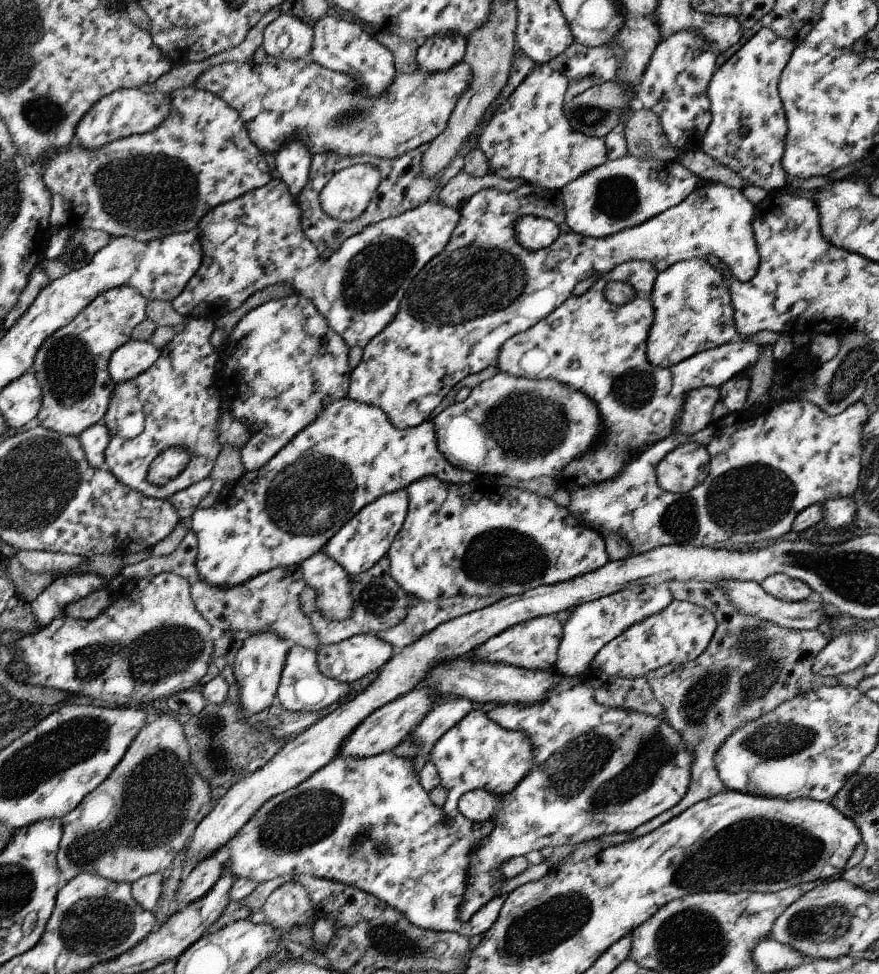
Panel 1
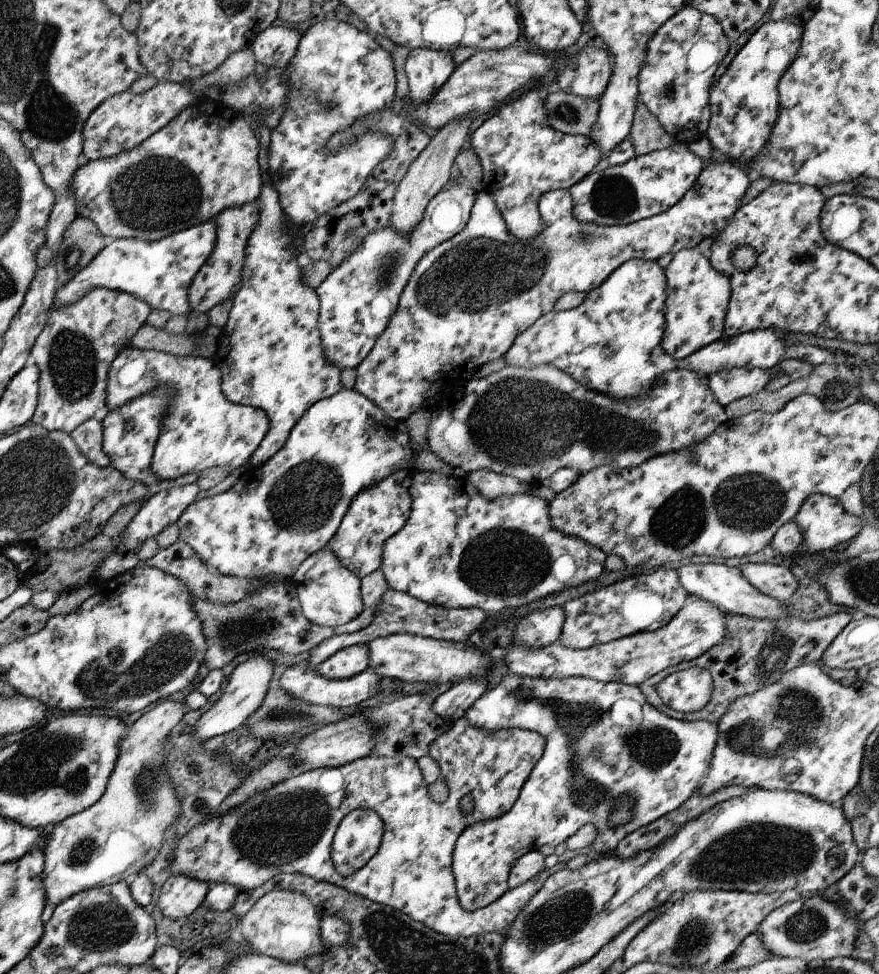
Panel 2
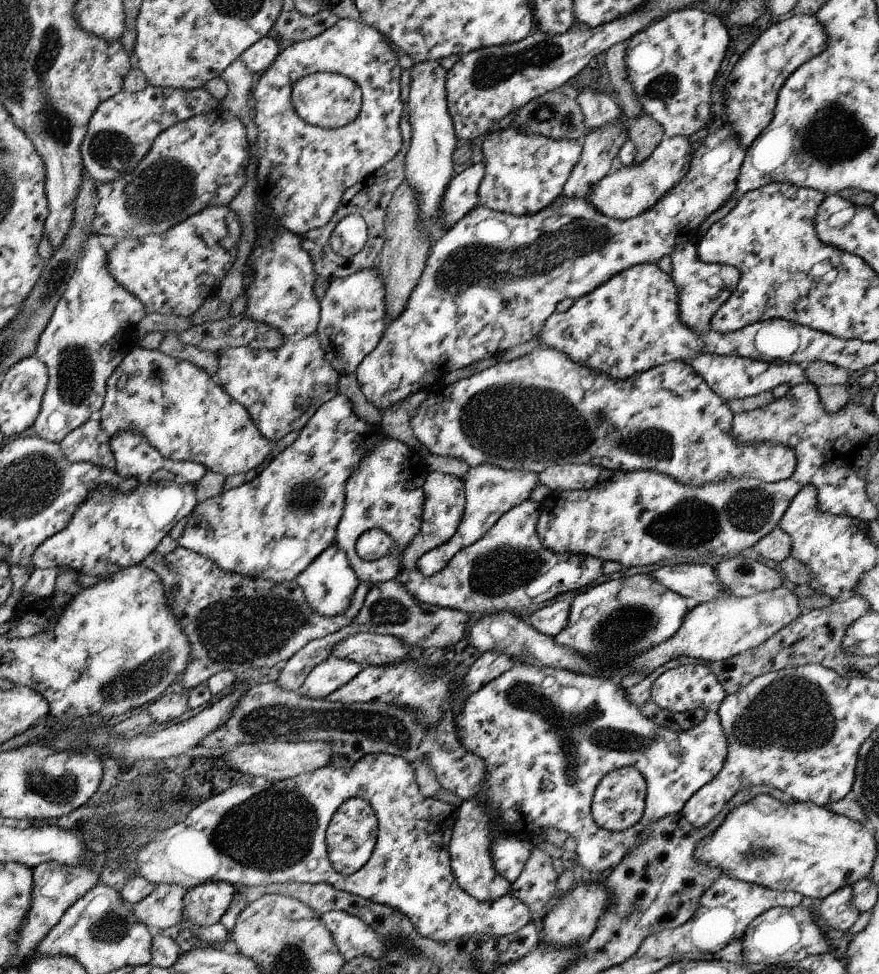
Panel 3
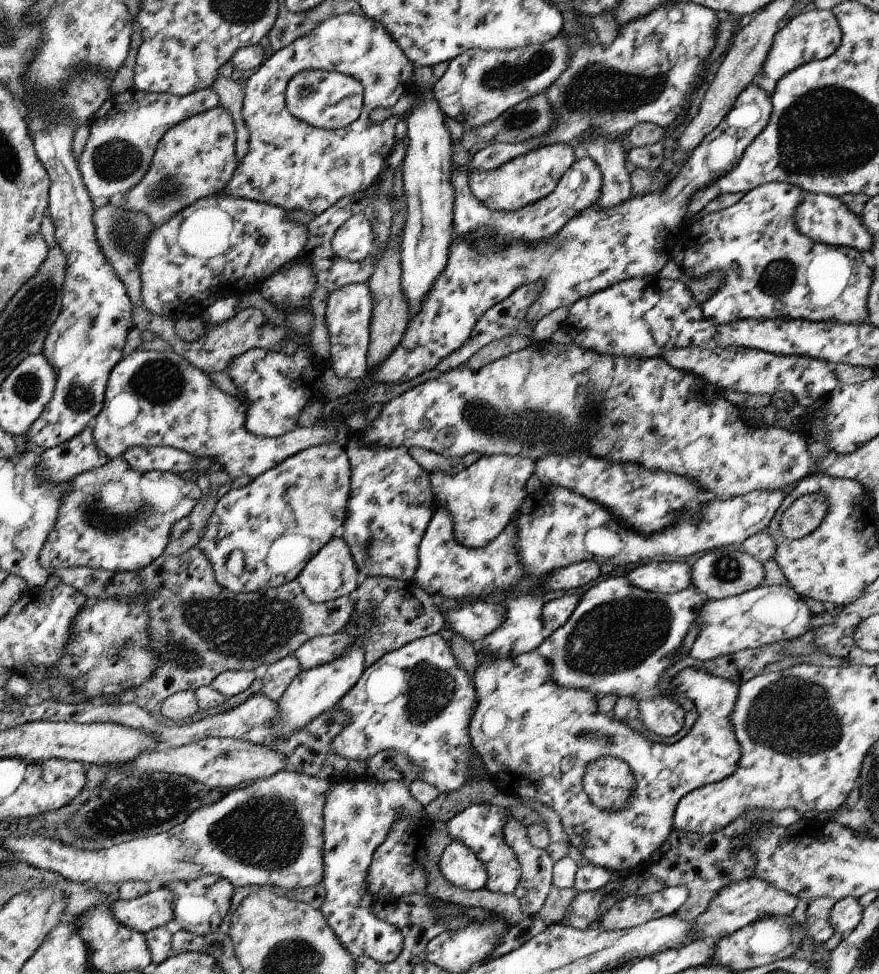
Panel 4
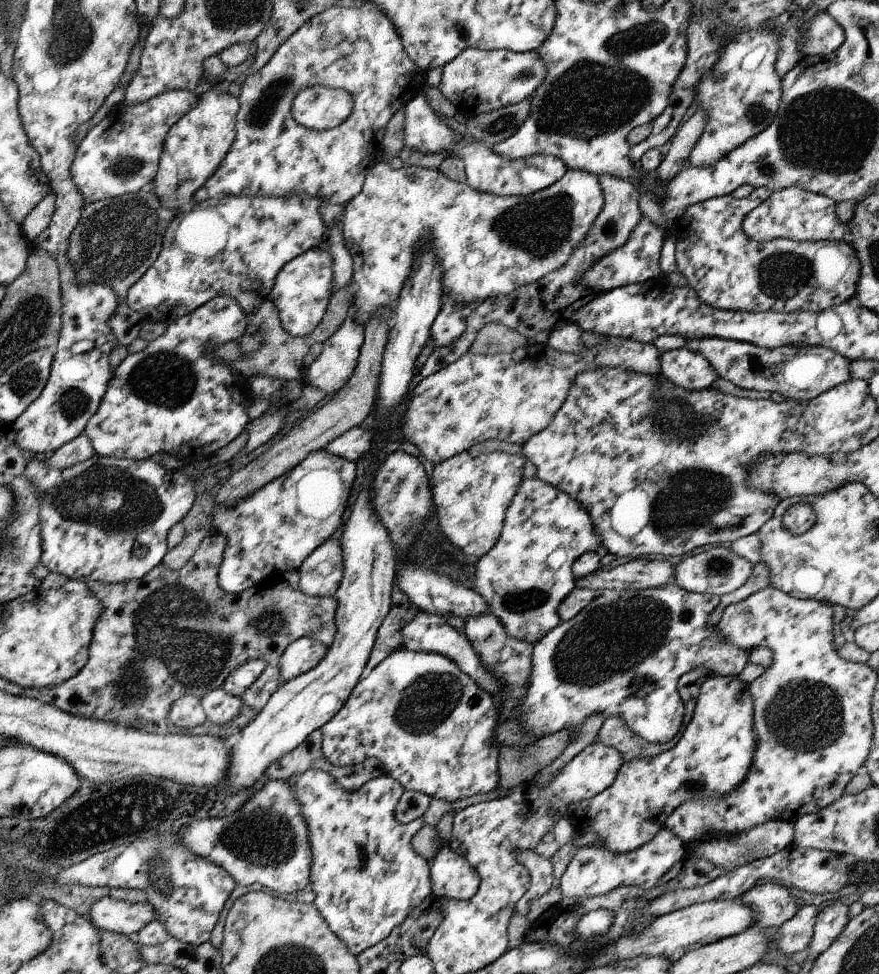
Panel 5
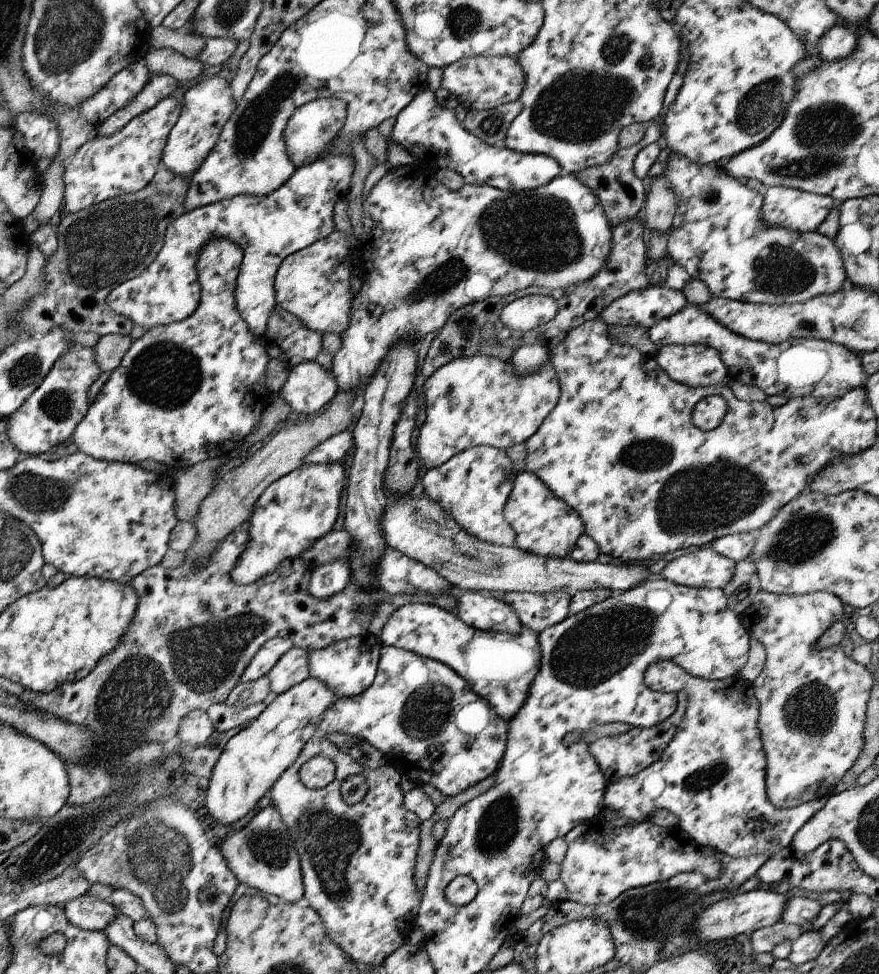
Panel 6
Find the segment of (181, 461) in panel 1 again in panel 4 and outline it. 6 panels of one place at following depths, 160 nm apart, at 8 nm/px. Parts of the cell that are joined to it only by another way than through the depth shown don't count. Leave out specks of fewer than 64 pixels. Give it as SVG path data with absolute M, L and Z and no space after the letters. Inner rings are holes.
M136 349L123 358L111 372L111 380L106 390L105 407L91 423L97 447L110 459L120 458L128 448L138 445L174 447L186 451L196 458L209 458L214 463L218 462L232 479L240 478L240 476L250 476L255 479L289 456L311 446L336 441L340 446L346 447L351 432L345 422L328 426L316 423L308 428L297 426L291 433L282 434L282 436L270 437L252 434L252 431L244 428L244 422L247 422L246 406L242 406L240 399L235 396L220 392L208 378L208 374L196 374L196 367L187 358L182 358L174 351L161 354L158 351Z

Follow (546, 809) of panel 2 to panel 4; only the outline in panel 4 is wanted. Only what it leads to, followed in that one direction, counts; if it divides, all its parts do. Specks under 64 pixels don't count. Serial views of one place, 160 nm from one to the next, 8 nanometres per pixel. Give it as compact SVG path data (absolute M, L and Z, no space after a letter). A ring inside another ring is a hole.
M478 651L479 665L473 678L473 684L478 692L478 704L472 713L469 724L469 735L471 738L471 746L479 755L481 762L485 766L485 771L490 776L490 780L496 784L497 788L508 795L514 796L516 799L520 798L536 798L538 802L550 806L558 816L564 829L571 840L570 845L578 848L583 854L584 858L588 860L589 864L595 867L602 867L611 871L629 871L637 868L641 863L648 860L664 843L667 842L668 836L674 829L675 812L689 792L706 786L710 783L716 783L722 779L730 776L738 767L739 760L742 758L742 746L736 740L735 731L731 725L731 714L735 708L736 699L739 696L740 686L734 684L732 681L726 680L722 677L711 675L704 669L695 669L694 667L683 668L676 677L668 682L668 692L670 695L678 694L691 700L697 707L698 719L688 731L688 734L681 740L667 745L663 743L650 743L647 735L635 731L628 723L612 716L612 713L602 714L598 711L598 698L594 691L588 689L575 689L572 687L563 687L553 679L553 666L548 662L546 657L543 657L536 651L529 652L526 655L520 655L514 659L492 659L483 651ZM611 756L614 759L624 760L633 768L635 773L637 786L633 791L633 795L629 799L629 804L622 811L607 811L600 810L594 801L591 799L587 788L585 787L585 777L587 776L587 769L592 763L598 763L601 757ZM450 841L439 860L440 872L452 888L480 891L487 888L489 874L471 848L460 841Z

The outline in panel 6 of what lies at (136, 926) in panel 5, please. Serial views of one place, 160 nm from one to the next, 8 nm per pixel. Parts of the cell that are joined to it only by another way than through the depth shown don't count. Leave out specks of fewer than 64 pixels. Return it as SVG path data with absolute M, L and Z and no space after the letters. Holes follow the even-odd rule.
M82 895L64 905L68 920L89 931L104 931L119 916L119 908L107 900Z

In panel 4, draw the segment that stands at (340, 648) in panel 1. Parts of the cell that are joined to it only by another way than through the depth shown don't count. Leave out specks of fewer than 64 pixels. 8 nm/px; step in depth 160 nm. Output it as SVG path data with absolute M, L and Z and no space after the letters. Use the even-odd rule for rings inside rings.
M357 638L355 646L347 655L341 656L331 663L300 671L300 674L296 675L296 678L278 700L282 718L278 721L273 720L273 735L285 737L308 724L321 712L339 705L339 700L359 682L366 670L364 668L364 653L364 642Z

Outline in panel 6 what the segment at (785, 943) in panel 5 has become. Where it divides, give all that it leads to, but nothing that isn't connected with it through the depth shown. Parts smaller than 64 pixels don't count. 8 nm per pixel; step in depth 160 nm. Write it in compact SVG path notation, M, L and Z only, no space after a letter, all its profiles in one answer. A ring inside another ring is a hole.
M780 920L770 926L758 929L751 936L752 948L754 953L772 952L774 946L778 946L784 940L794 942L800 935L805 932L805 929L800 925L785 923Z

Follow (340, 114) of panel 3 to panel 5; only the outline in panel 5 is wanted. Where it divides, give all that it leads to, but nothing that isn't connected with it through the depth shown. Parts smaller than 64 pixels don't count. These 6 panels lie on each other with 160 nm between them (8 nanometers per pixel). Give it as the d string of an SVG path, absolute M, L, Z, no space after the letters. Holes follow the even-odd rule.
M314 85L295 96L292 116L307 129L326 130L338 127L351 116L355 98L346 89Z

